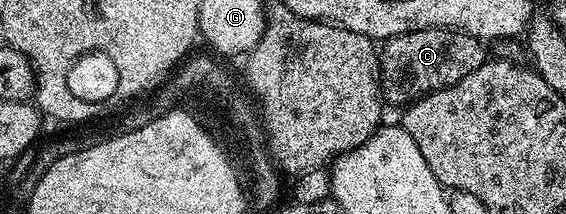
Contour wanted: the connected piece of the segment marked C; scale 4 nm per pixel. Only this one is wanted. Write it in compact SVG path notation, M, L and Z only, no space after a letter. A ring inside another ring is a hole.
M416 30L386 38L382 46L385 47L379 50L379 86L384 101L393 106L404 107L426 94L454 86L487 61L482 39L458 30Z

